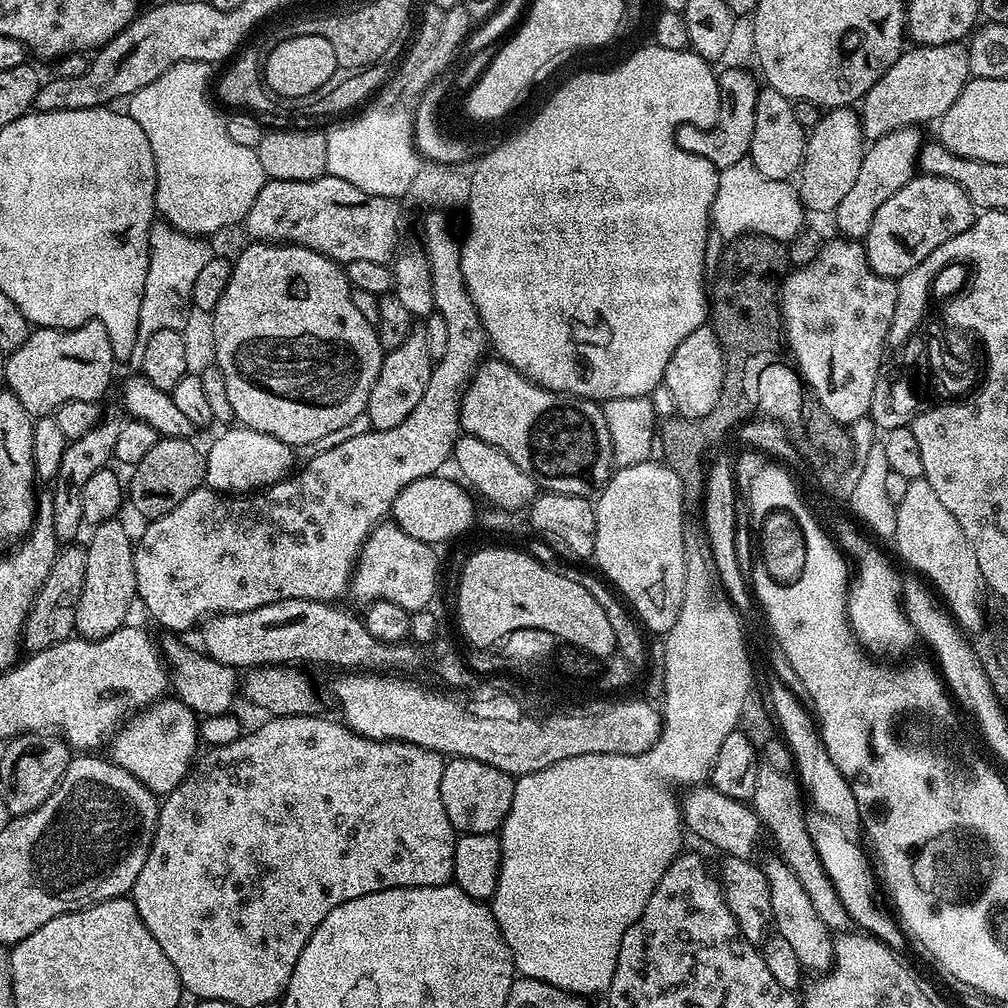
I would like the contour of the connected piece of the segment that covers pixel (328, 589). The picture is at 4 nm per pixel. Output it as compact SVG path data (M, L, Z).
M432 210L428 212L429 216L424 220L424 244L423 251L428 258L428 268L432 271L432 281L434 282L434 302L436 303L436 312L442 318L446 318L446 327L450 335L446 345L446 354L440 360L435 361L430 382L426 386L426 394L422 394L418 406L406 414L406 422L390 430L369 430L366 434L358 434L358 438L346 438L346 442L341 442L339 446L334 446L331 450L326 450L318 454L314 459L307 461L300 473L297 471L291 478L285 478L273 484L271 488L265 488L259 494L221 494L212 491L207 486L202 486L194 490L170 514L162 514L151 521L152 524L145 530L134 544L132 557L134 558L134 574L136 575L136 594L139 603L144 603L144 608L161 624L162 627L168 628L169 633L184 634L187 628L195 629L203 625L209 616L221 616L227 612L246 612L248 610L258 610L260 606L270 606L283 600L322 600L325 602L339 601L339 596L349 591L352 582L352 572L356 568L356 562L360 559L360 551L364 548L364 543L368 541L368 535L376 529L376 525L381 523L389 515L392 503L410 486L410 482L418 482L418 478L435 476L441 471L440 467L446 465L452 459L452 451L457 440L462 435L460 427L460 400L464 396L464 390L472 382L476 369L480 367L489 351L490 345L488 335L484 333L484 326L480 321L480 315L470 294L466 290L466 282L462 278L462 262L460 261L461 241L452 233L452 228L448 225L448 220L443 211Z

